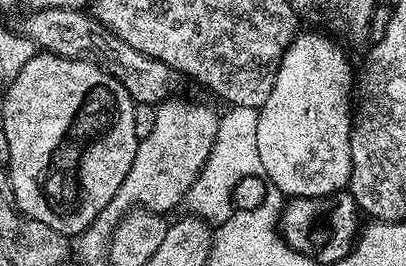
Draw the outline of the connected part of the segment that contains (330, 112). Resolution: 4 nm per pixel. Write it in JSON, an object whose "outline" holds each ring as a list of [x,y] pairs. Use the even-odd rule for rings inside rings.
{"outline":[[[303,31],[294,37],[293,42],[286,47],[282,61],[278,64],[278,73],[274,76],[272,94],[268,94],[268,102],[264,102],[258,109],[259,122],[257,123],[257,149],[260,150],[260,159],[263,162],[265,179],[271,185],[279,188],[277,191],[283,197],[296,196],[330,196],[333,192],[341,192],[349,185],[350,171],[352,170],[352,150],[350,149],[350,125],[352,123],[352,93],[356,88],[355,73],[350,73],[350,60],[342,53],[341,43],[333,44],[326,36],[317,36],[314,32]]]}

